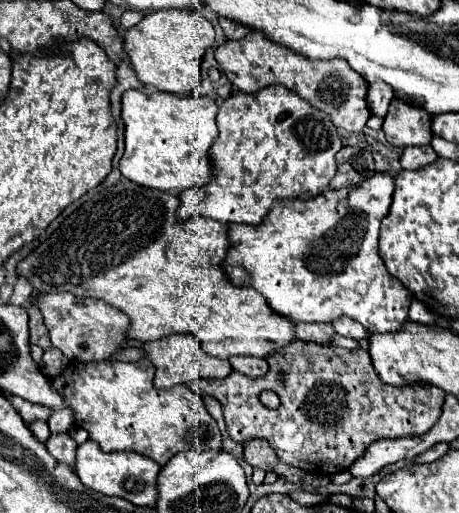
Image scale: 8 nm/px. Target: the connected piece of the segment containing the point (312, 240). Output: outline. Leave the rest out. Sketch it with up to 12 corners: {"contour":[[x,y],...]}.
{"contour":[[394,174],[228,226],[226,274],[296,322],[396,332]]}

